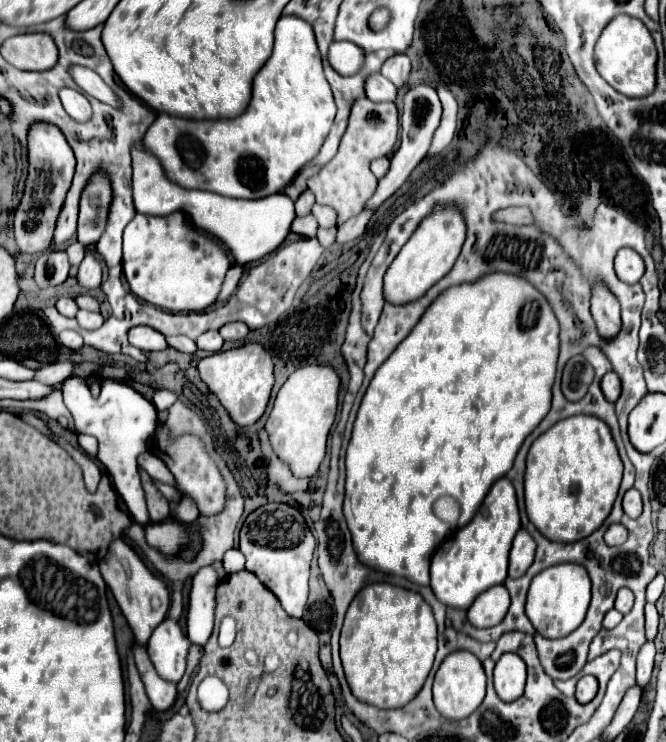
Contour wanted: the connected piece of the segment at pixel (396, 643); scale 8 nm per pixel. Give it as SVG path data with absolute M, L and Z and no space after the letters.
M370 584L352 600L340 636L340 658L352 694L376 708L400 708L422 688L436 654L436 620L416 592Z

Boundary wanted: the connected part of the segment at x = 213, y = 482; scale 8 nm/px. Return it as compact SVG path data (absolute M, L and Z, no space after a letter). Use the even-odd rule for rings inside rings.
M158 422L158 428L154 432L152 438L152 454L156 454L158 458L164 460L164 464L168 464L168 470L172 472L174 480L176 480L176 490L182 496L190 496L198 510L200 516L210 516L210 514L218 514L224 508L226 502L226 482L216 466L214 460L210 460L210 454L202 442L202 438L198 438L196 434L182 434L182 436L172 436L170 430ZM198 458L208 458L208 460L198 460Z

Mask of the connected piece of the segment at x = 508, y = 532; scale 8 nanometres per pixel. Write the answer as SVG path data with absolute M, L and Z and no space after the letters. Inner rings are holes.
M504 476L492 484L484 504L478 508L476 516L468 526L456 530L454 540L446 546L440 546L432 558L430 566L430 588L440 602L454 608L470 608L474 598L484 590L502 584L508 572L508 552L510 544L520 528L520 514L516 502L516 490L512 482Z

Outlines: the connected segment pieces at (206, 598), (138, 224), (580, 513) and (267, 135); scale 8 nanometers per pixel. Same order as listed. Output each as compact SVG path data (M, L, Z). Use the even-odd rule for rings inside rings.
M212 566L198 570L192 578L192 590L186 609L186 635L194 644L204 646L214 628L214 608L216 608L216 586L218 572Z
M184 212L170 216L136 214L124 228L122 268L138 298L170 312L200 312L216 302L230 258L226 250L218 250L218 240L198 234Z
M576 414L560 420L534 440L526 460L524 496L530 522L554 542L590 536L608 518L622 480L622 460L608 424Z
M282 16L276 24L274 52L254 76L252 100L244 114L228 120L194 122L158 112L158 118L152 122L144 136L144 146L160 158L166 176L184 188L208 190L230 198L256 200L280 192L296 176L296 172L316 156L330 132L334 116L336 104L332 98L332 90L324 78L322 58L310 24L298 20L296 16Z

